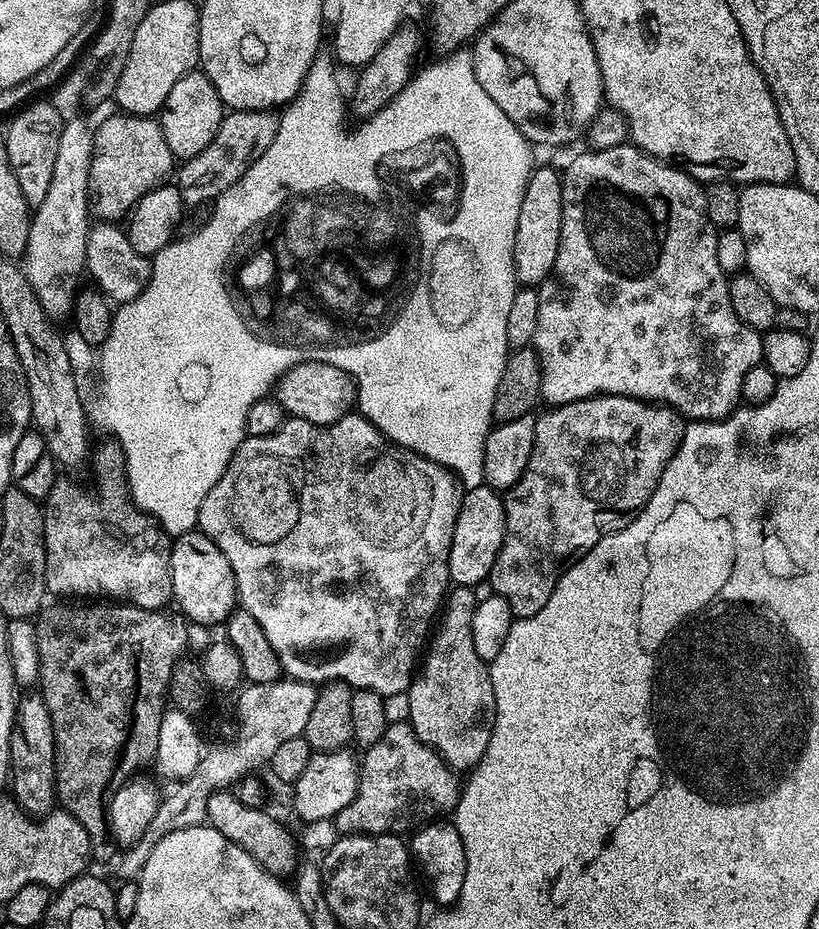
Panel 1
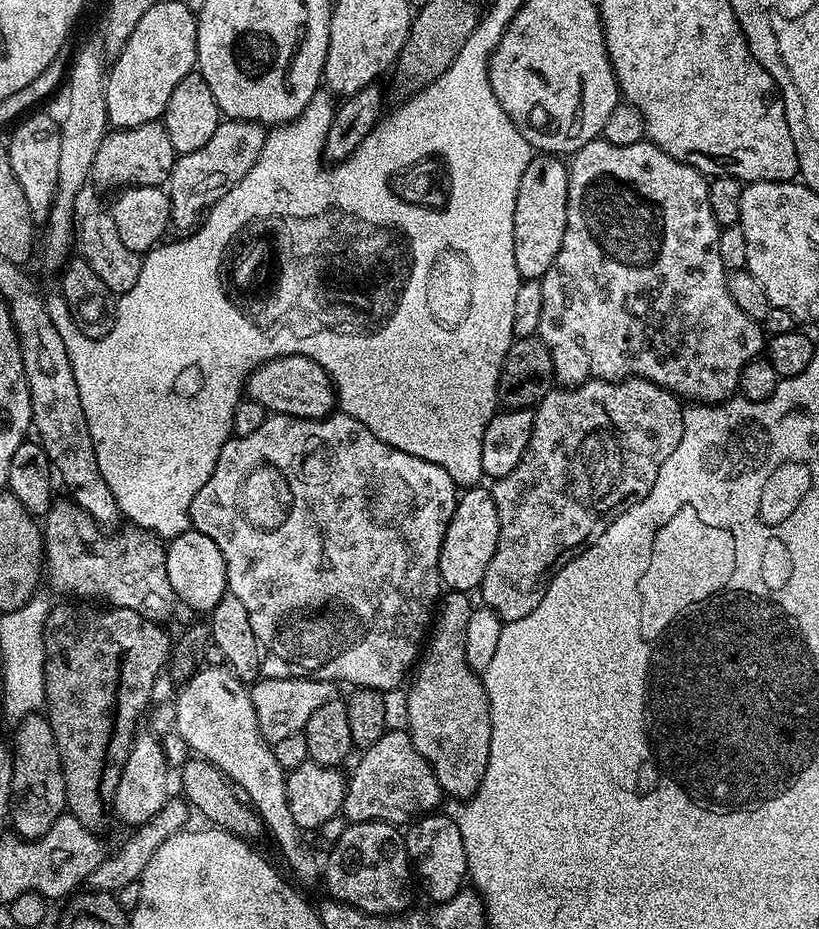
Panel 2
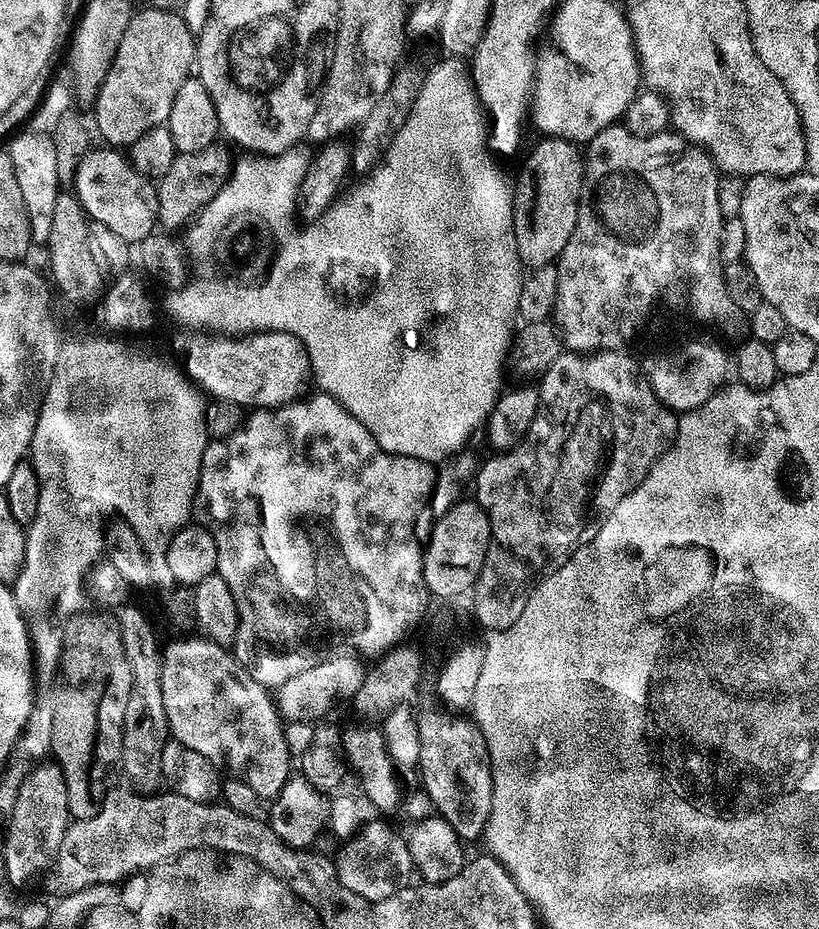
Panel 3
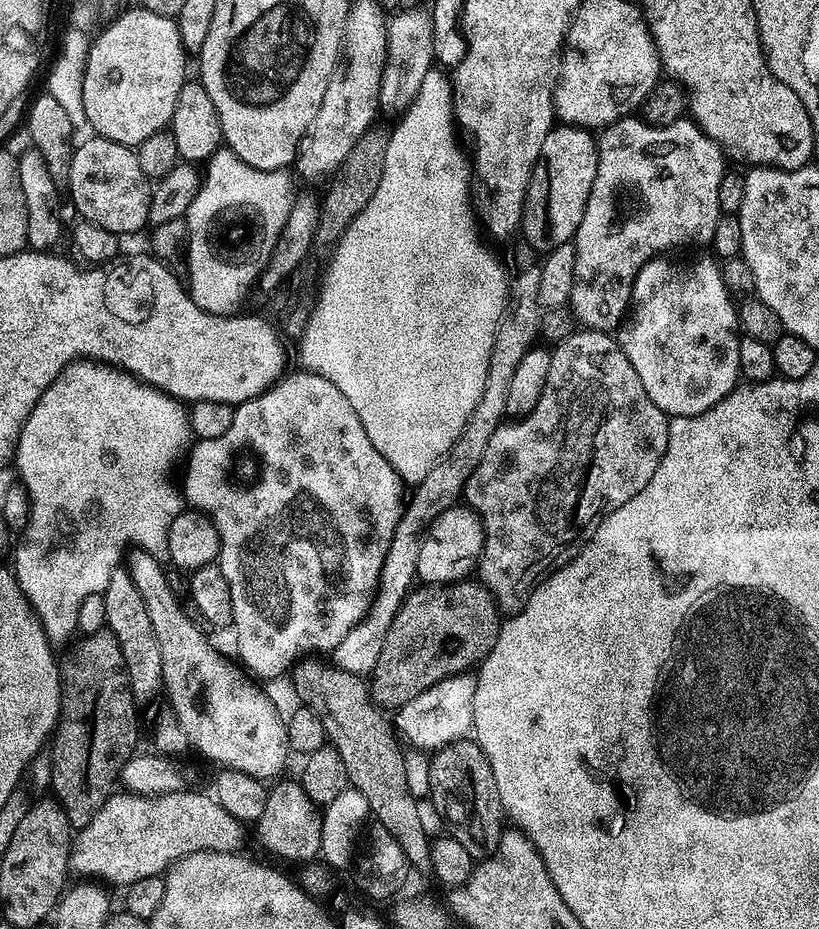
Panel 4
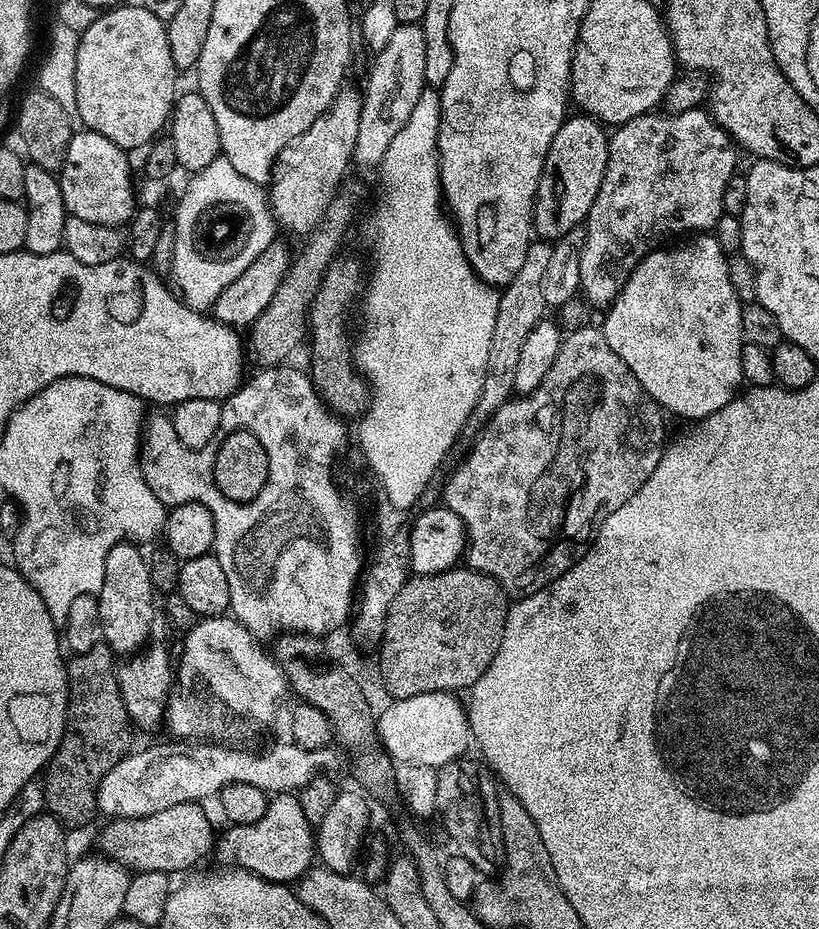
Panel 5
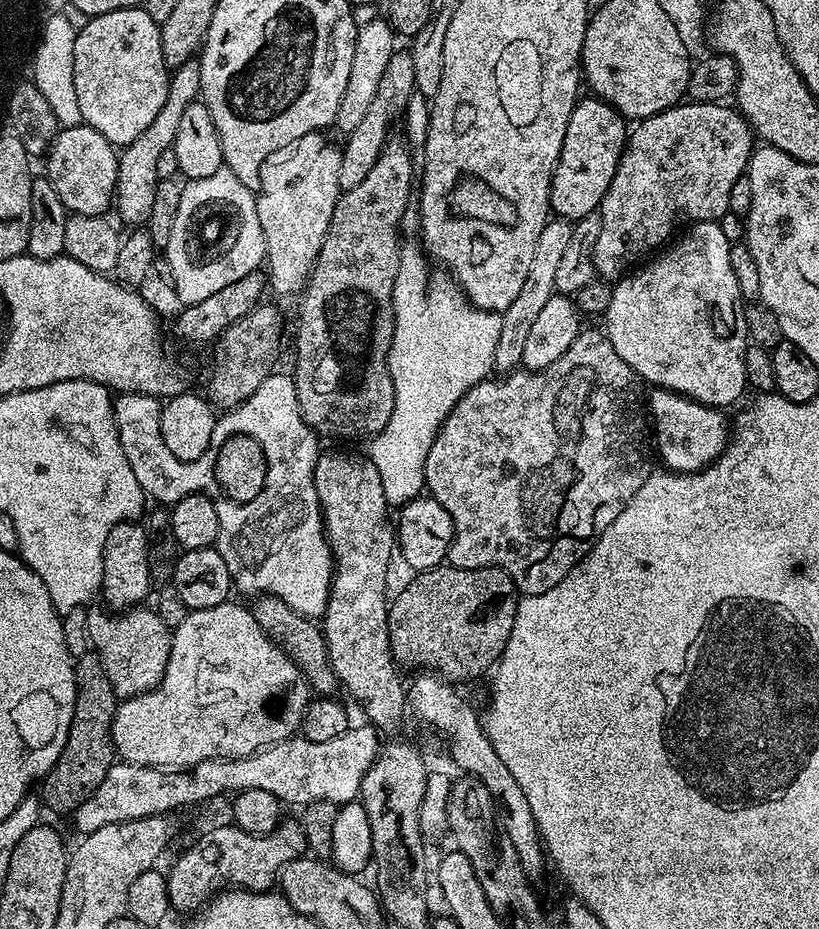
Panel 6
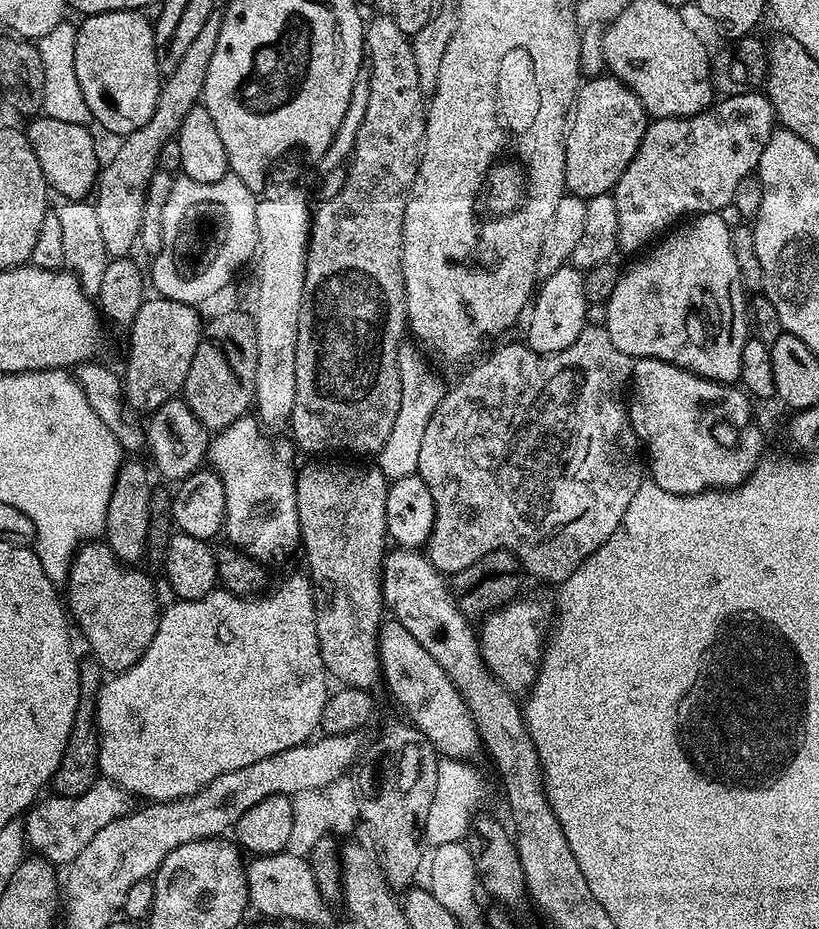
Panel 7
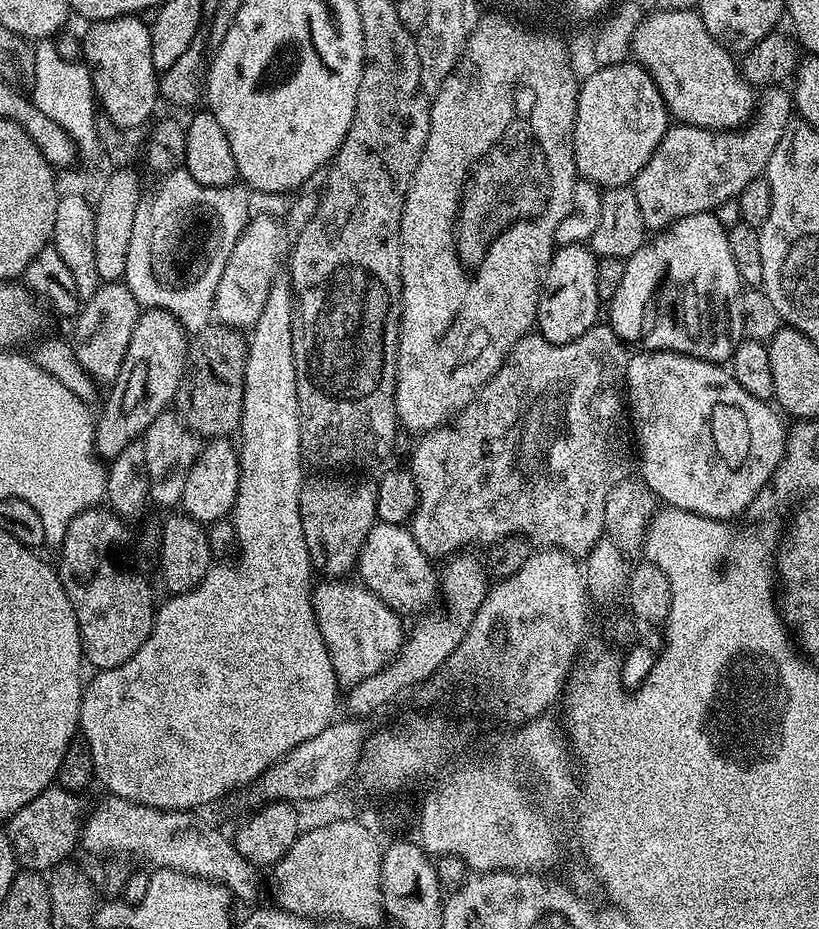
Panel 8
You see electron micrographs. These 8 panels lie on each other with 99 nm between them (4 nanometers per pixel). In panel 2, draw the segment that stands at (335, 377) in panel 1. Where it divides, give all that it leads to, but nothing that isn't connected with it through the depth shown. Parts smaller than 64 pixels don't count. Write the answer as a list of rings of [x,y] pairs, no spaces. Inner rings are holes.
[[[275,356],[248,375],[246,392],[269,413],[303,420],[321,420],[337,411],[336,385],[330,374],[309,356]]]

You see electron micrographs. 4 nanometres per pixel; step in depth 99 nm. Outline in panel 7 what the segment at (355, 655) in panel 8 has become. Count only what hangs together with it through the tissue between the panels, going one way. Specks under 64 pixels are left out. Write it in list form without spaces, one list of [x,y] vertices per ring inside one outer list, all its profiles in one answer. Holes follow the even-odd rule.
[[[394,618],[381,623],[378,651],[383,683],[388,683],[397,702],[408,711],[407,719],[441,757],[468,762],[473,759],[471,756],[482,752],[480,732],[472,721],[460,691],[454,686],[446,670],[442,670],[442,666],[438,666],[438,662],[434,662],[434,658],[430,658],[426,650],[422,650],[418,638],[414,638],[414,634],[406,630],[406,626],[402,626]]]

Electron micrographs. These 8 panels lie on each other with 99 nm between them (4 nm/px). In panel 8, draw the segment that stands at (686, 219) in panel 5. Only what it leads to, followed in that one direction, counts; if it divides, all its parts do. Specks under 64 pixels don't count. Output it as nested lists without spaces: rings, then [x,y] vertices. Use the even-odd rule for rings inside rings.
[[[773,86],[759,93],[748,123],[741,127],[699,128],[682,123],[669,127],[654,154],[650,154],[650,162],[642,166],[630,185],[644,227],[663,230],[675,220],[699,212],[712,212],[722,202],[737,199],[746,182],[759,180],[767,173],[770,154],[774,154],[774,146],[778,146],[782,134],[786,134],[789,123],[789,89]]]

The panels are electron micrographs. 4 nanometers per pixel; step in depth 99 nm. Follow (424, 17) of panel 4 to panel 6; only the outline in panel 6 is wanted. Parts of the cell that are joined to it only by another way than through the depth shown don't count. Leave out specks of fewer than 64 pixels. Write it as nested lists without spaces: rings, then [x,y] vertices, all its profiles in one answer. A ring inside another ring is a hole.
[[[393,53],[383,72],[375,96],[366,111],[362,122],[345,137],[342,146],[342,167],[339,184],[343,191],[353,189],[364,182],[367,174],[373,169],[374,162],[384,151],[392,124],[405,113],[405,107],[412,93],[415,92],[414,62],[409,53]]]

